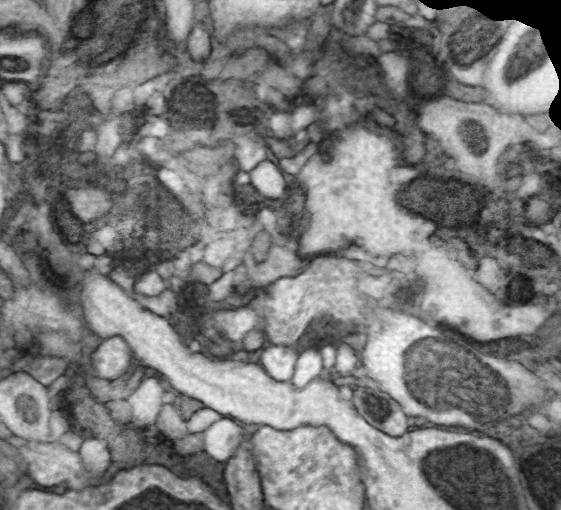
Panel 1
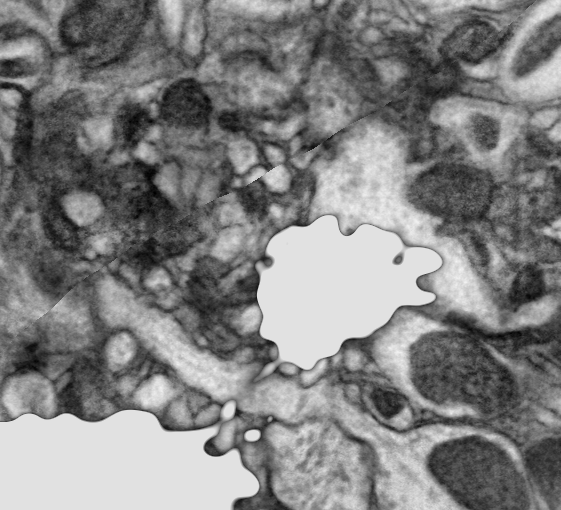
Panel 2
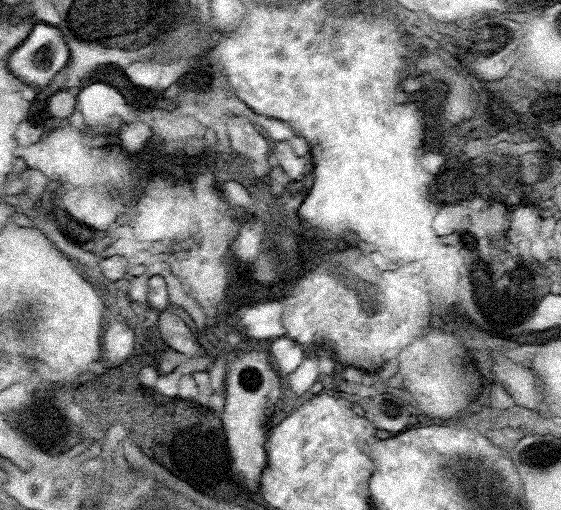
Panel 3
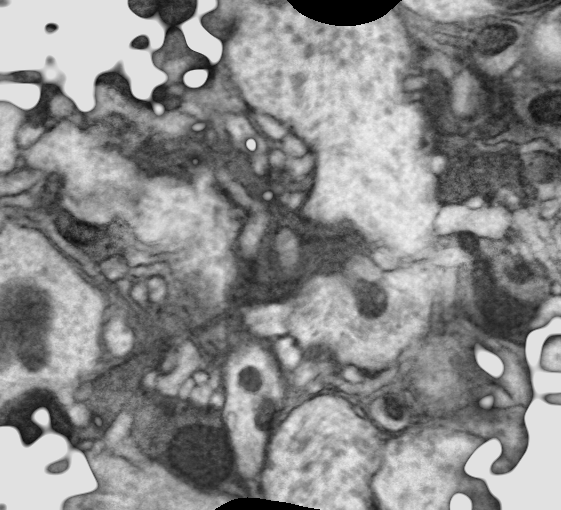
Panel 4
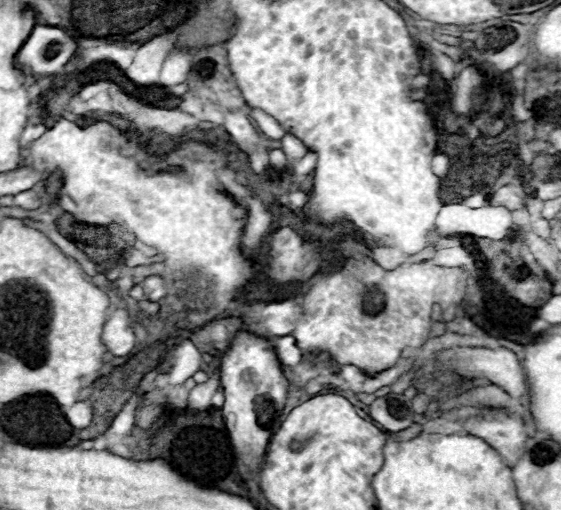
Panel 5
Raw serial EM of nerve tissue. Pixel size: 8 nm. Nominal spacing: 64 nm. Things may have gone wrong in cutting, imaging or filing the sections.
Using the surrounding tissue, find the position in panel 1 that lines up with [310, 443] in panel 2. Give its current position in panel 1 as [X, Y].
[303, 448]

